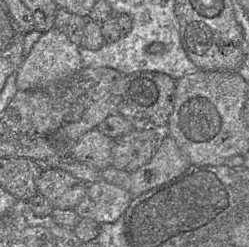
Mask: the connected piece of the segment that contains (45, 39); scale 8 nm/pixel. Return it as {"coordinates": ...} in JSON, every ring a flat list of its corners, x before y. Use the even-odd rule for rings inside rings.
{"coordinates":[[56,27,42,33,18,69,16,80,17,89,41,89,54,83,61,83,70,78,84,67,80,55,80,48]]}

